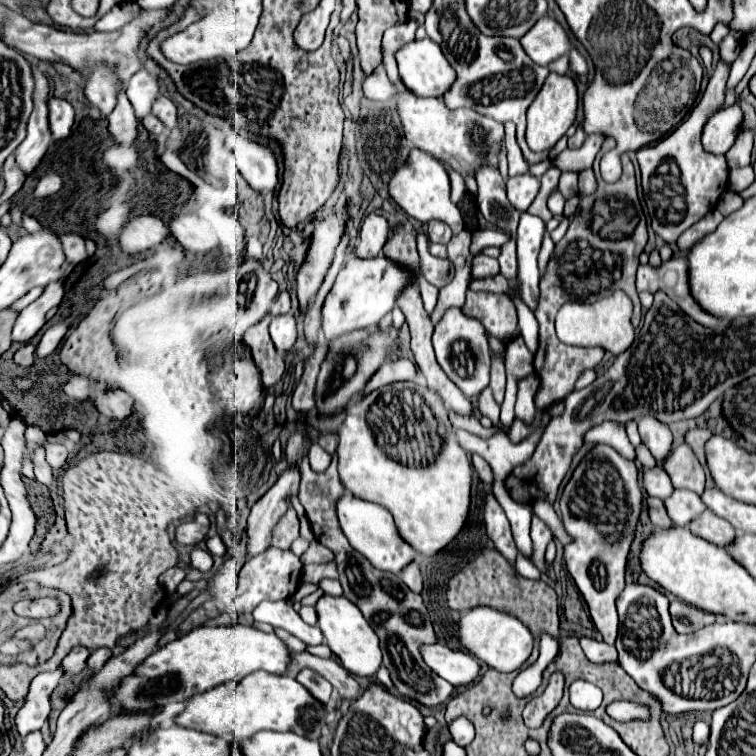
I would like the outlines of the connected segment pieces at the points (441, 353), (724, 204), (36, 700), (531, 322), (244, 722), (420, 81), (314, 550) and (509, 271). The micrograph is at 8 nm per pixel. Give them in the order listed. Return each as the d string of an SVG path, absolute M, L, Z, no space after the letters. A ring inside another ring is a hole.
M449 308L443 318L435 324L433 332L433 348L439 366L447 374L451 382L457 384L457 388L467 396L475 398L487 384L489 384L489 366L491 366L491 354L489 344L485 338L485 328L479 320L467 318L461 308Z
M725 192L723 196L721 196L721 200L719 200L719 204L717 204L717 210L723 214L723 216L729 216L731 212L735 212L735 210L739 210L743 206L743 198L739 196L739 194L735 194L735 192Z
M57 668L53 672L43 672L43 674L33 678L29 694L25 698L25 704L15 716L15 728L21 736L27 736L35 730L41 730L41 726L45 724L45 720L51 712L49 694L59 684L61 678L63 678L61 668Z
M507 290L505 294L511 298L511 302L513 302L515 308L517 308L517 314L519 314L519 332L521 332L521 336L523 336L527 348L529 348L531 352L535 352L535 350L537 350L537 328L539 328L539 326L537 326L537 320L535 320L535 316L533 316L533 312L529 310L529 306L527 306L519 296L515 296L511 290Z
M255 672L241 682L225 682L203 694L197 694L195 698L189 698L187 708L175 716L175 724L225 738L231 743L234 738L251 738L261 730L295 732L299 736L317 740L321 736L319 720L323 720L325 714L325 706L317 702L295 678L287 674L277 676Z
M429 38L413 40L395 52L403 84L417 96L443 96L455 82L455 70Z
M313 540L307 548L307 552L301 556L303 564L313 564L313 562L331 562L333 560L333 552L329 548L325 548L323 544L319 544L317 540Z
M509 240L507 244L501 246L501 254L499 254L499 266L501 266L501 274L505 278L515 278L517 276L517 252L515 252L515 240Z

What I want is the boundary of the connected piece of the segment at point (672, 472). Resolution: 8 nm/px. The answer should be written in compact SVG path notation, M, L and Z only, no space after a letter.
M681 444L671 450L671 454L663 462L663 470L667 470L673 488L687 488L691 492L703 494L705 472L687 444Z

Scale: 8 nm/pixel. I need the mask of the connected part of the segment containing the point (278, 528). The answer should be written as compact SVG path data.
M289 508L281 520L275 524L273 534L271 534L271 546L281 548L281 550L289 550L291 542L299 536L299 520L293 508Z

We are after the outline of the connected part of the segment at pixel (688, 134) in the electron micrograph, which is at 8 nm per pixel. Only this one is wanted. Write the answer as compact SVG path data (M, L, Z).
M723 60L717 62L713 76L707 84L707 90L701 102L693 108L691 116L667 138L657 142L655 146L645 146L637 152L641 178L643 178L643 196L647 202L647 210L651 216L653 232L663 238L667 244L675 244L677 238L695 222L699 222L707 212L711 212L719 200L719 196L727 190L727 162L725 156L715 156L703 150L701 146L701 130L707 118L719 110L725 98L725 82L729 76L729 64Z

